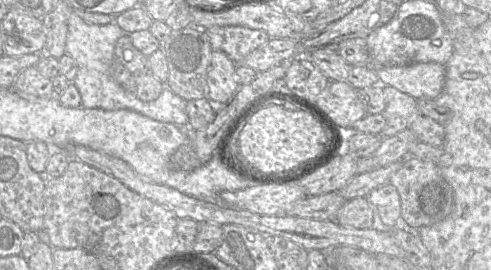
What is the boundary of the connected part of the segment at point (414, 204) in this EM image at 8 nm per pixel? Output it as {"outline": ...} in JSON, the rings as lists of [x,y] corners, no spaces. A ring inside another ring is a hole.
{"outline":[[[407,156],[401,168],[389,182],[398,191],[401,199],[401,217],[405,224],[414,229],[435,225],[452,214],[455,209],[455,193],[444,179],[437,163]]]}

